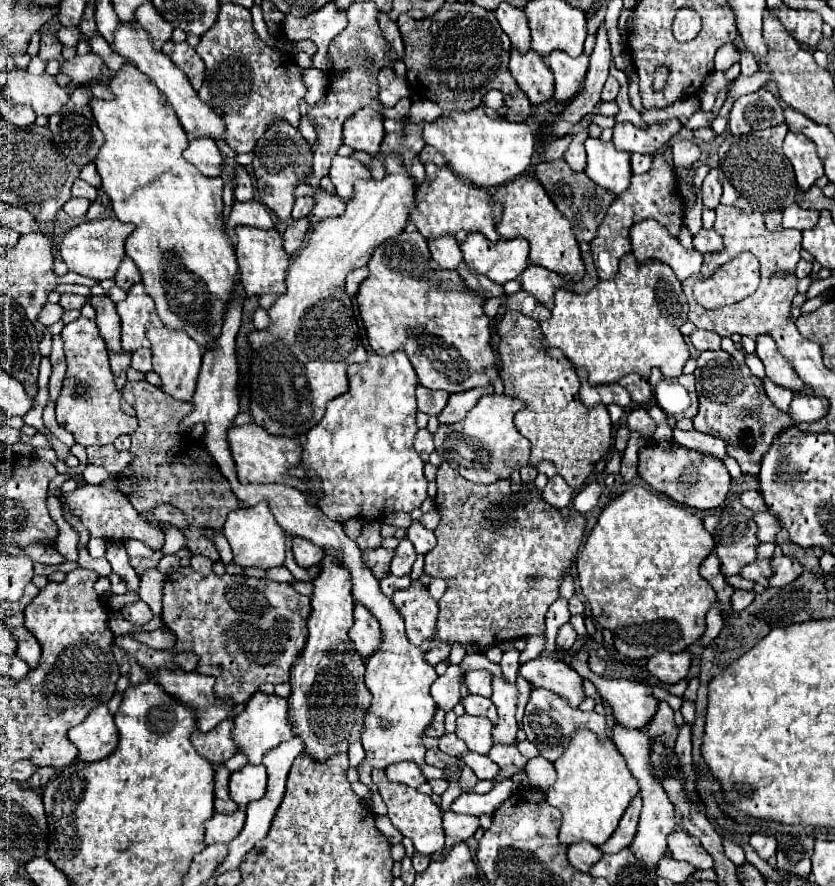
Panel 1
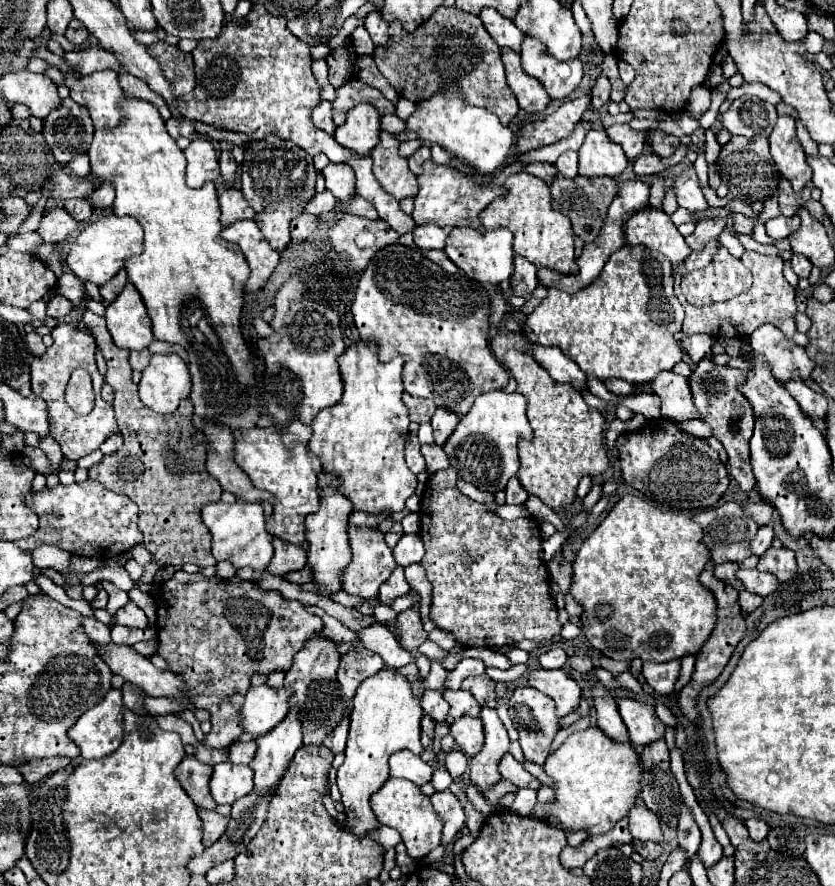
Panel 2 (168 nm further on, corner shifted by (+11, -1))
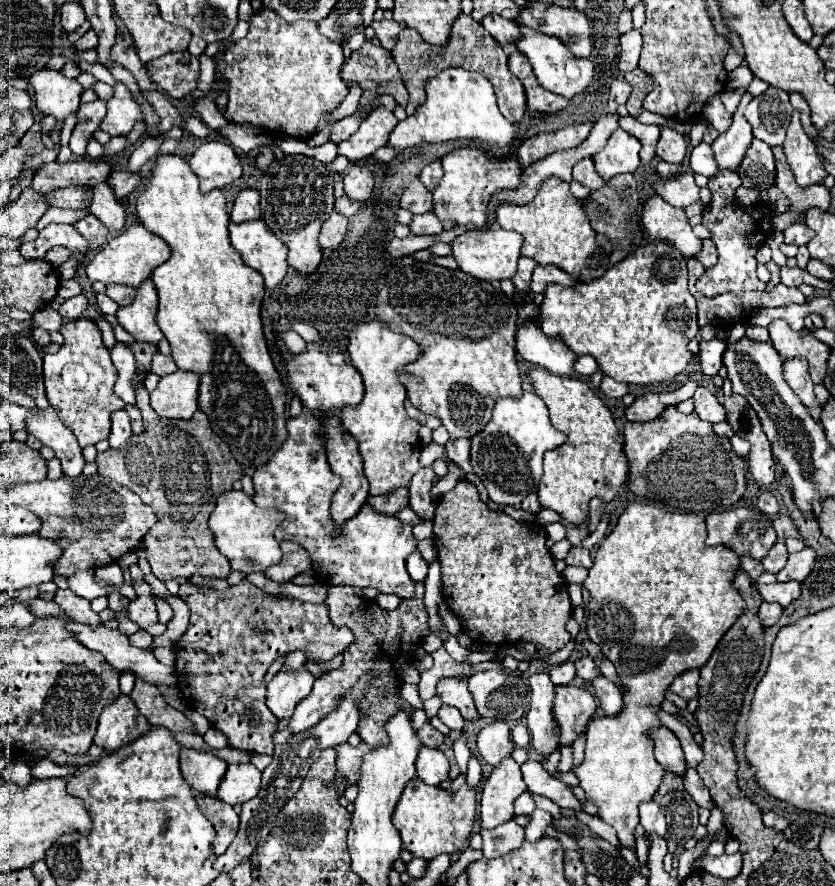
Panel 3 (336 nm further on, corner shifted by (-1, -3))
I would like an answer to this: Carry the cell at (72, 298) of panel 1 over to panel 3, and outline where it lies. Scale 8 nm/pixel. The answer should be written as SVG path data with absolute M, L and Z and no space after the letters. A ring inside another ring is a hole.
M76 295L76 297L66 299L66 301L60 305L58 313L62 315L62 319L74 321L74 319L80 319L80 317L82 317L84 309L86 309L86 297L84 297L84 295Z

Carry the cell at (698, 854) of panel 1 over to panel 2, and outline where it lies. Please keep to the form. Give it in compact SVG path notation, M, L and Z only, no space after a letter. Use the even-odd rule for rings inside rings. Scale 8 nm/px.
M636 805L636 807L630 809L628 819L630 819L630 833L636 841L664 843L660 821L650 809L646 809L642 805Z

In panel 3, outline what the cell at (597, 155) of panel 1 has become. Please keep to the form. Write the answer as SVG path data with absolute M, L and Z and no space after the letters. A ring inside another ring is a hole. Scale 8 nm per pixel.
M616 129L610 135L606 147L598 151L592 159L598 175L604 181L608 181L620 173L634 173L636 167L640 165L638 153L640 153L640 141L628 135L624 129Z

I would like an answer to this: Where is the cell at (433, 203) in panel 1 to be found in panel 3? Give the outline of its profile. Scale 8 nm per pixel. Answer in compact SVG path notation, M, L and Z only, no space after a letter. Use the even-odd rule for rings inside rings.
M456 149L442 157L444 177L434 191L434 213L438 219L450 219L460 225L486 227L486 211L492 193L500 189L516 189L520 183L520 163L516 159L498 159L480 149Z

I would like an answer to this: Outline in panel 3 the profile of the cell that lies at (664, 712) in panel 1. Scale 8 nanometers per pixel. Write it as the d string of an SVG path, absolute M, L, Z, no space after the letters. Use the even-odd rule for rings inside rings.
M670 773L664 775L654 799L660 801L660 805L668 813L668 835L664 835L668 853L678 853L684 849L686 841L698 827L698 807L684 791L682 779Z

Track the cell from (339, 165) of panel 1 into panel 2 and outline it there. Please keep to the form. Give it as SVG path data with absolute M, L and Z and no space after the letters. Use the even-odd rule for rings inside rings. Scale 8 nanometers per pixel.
M330 163L322 169L322 175L326 179L326 189L340 201L346 201L354 195L354 171L350 165L344 163Z

